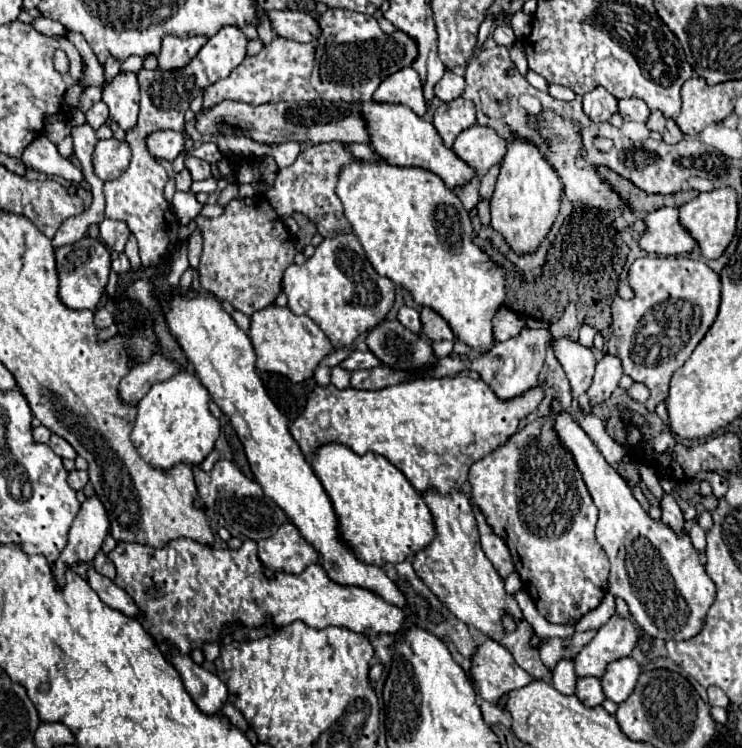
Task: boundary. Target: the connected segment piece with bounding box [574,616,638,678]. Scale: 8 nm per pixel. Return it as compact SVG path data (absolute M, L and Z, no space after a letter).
M612 616L596 634L596 638L582 648L574 658L574 670L578 678L602 678L606 666L614 660L630 656L638 644L638 632L626 618Z

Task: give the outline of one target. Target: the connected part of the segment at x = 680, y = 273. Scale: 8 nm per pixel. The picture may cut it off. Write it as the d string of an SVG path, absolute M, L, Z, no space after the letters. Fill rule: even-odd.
M684 256L672 258L638 258L630 268L630 286L636 292L632 300L616 298L612 302L612 336L608 340L608 352L622 360L624 374L634 382L644 384L650 390L646 410L654 412L660 402L668 398L668 382L672 374L690 358L698 342L706 336L714 318L718 316L720 302L720 276L700 260Z

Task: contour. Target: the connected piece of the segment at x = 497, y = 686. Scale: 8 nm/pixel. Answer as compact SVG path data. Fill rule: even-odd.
M490 638L478 646L472 658L472 674L478 694L500 710L506 710L500 702L502 696L532 682L532 676L514 662L510 650Z

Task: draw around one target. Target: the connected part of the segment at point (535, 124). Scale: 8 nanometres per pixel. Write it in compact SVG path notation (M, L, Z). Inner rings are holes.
M542 110L538 114L530 114L528 122L544 138L544 144L546 144L544 158L556 170L556 174L558 174L558 178L560 178L560 182L564 186L564 194L566 194L566 198L570 202L582 202L586 206L604 210L606 214L610 214L612 226L618 232L636 232L640 236L642 230L646 230L646 224L644 224L642 218L636 218L634 224L630 224L626 220L624 212L632 210L632 208L628 206L628 202L606 180L602 180L602 176L596 172L596 166L586 166L586 168L578 166L578 160L582 160L586 156L586 152L582 148L582 130L584 130L584 126L580 122L570 122L570 120L562 118L560 114L552 112L552 110Z

